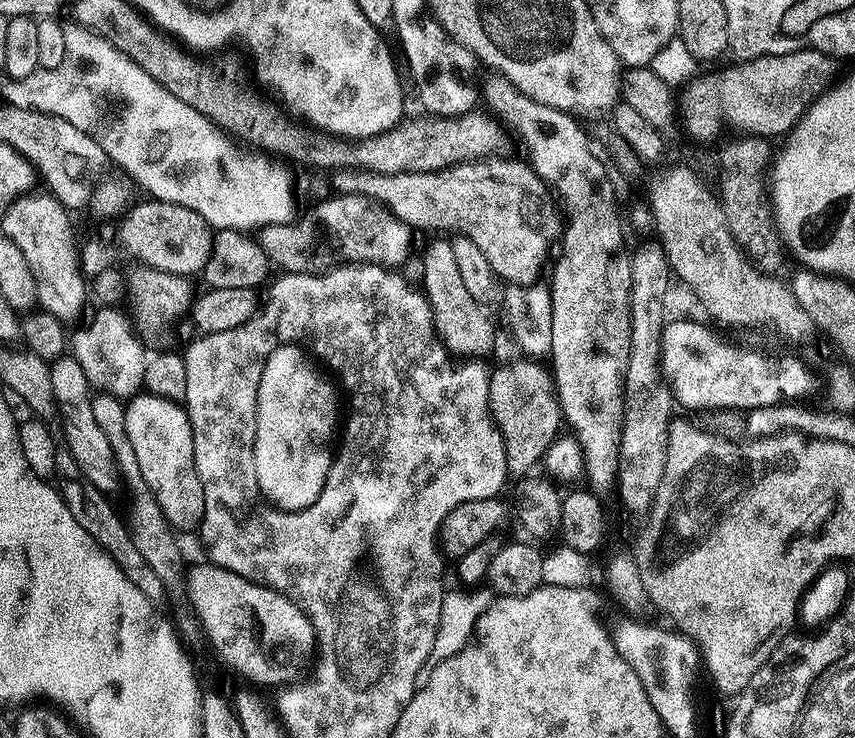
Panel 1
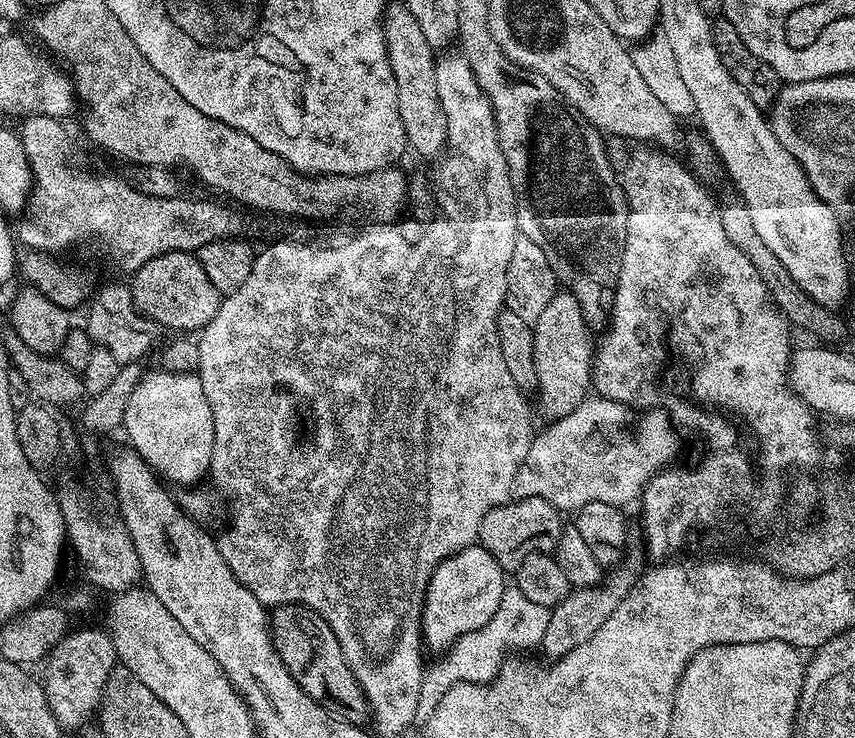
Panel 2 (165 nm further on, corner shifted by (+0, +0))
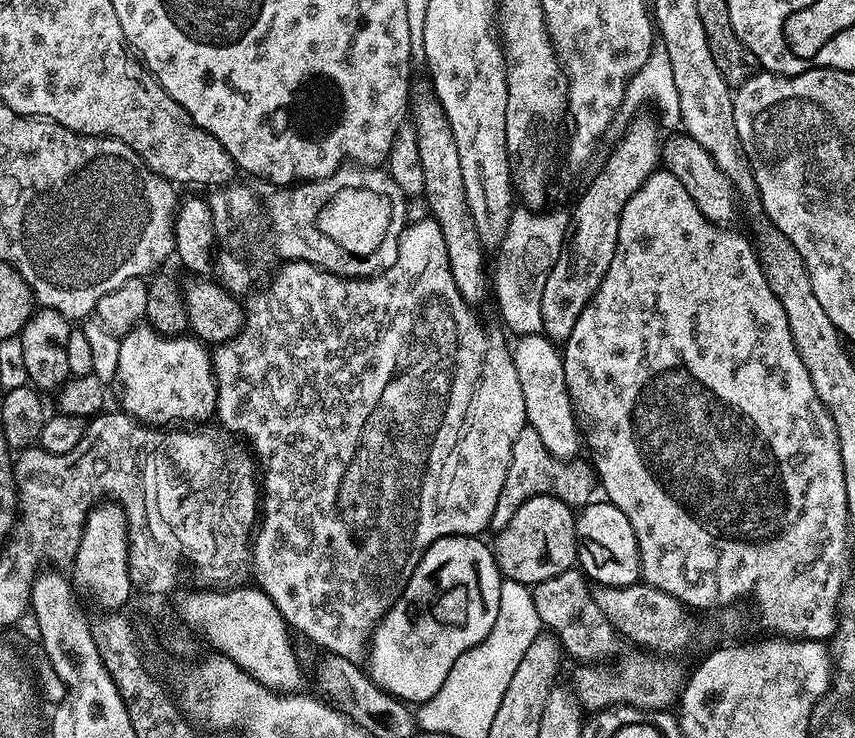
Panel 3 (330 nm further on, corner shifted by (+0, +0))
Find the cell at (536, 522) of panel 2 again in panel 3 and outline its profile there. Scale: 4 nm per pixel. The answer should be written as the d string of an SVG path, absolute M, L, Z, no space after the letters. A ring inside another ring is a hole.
M535 496L522 502L514 510L514 518L494 536L496 565L500 567L501 577L535 586L546 582L546 578L554 578L554 574L570 570L577 563L576 517L569 504L553 496Z

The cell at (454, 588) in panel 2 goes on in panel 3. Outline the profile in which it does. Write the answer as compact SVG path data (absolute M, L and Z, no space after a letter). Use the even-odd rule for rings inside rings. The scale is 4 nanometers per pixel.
M443 536L438 538L438 542L434 542L422 554L418 566L408 573L400 589L400 595L389 605L388 612L377 621L376 628L372 631L372 639L366 649L366 661L368 660L366 671L372 677L372 681L383 692L388 692L390 695L395 696L397 700L405 701L412 706L419 706L426 703L430 698L434 698L434 694L438 694L438 690L442 690L442 682L446 682L446 674L450 674L454 662L458 662L458 658L462 658L462 654L466 654L466 650L478 646L490 634L490 630L498 618L498 602L502 598L501 579L500 567L496 565L495 551L489 545L487 548L480 541L480 538L476 536Z

